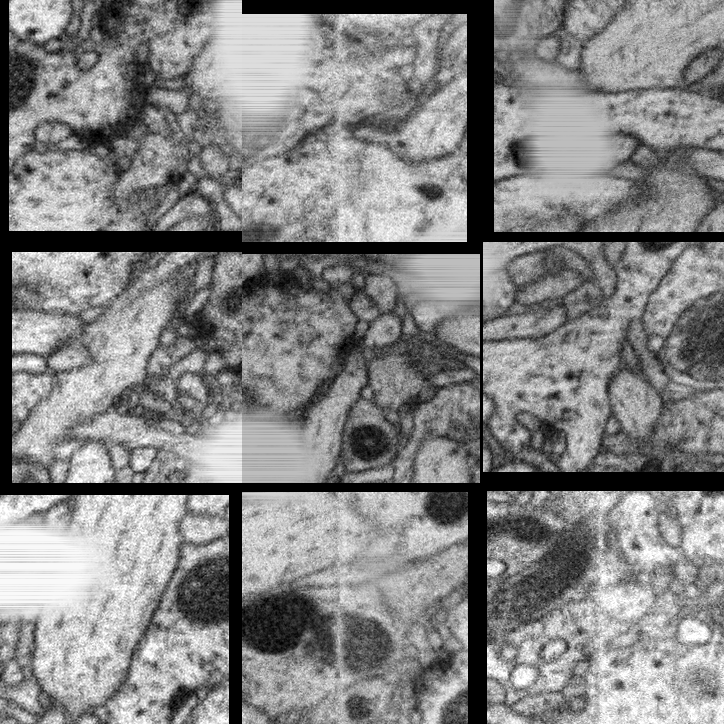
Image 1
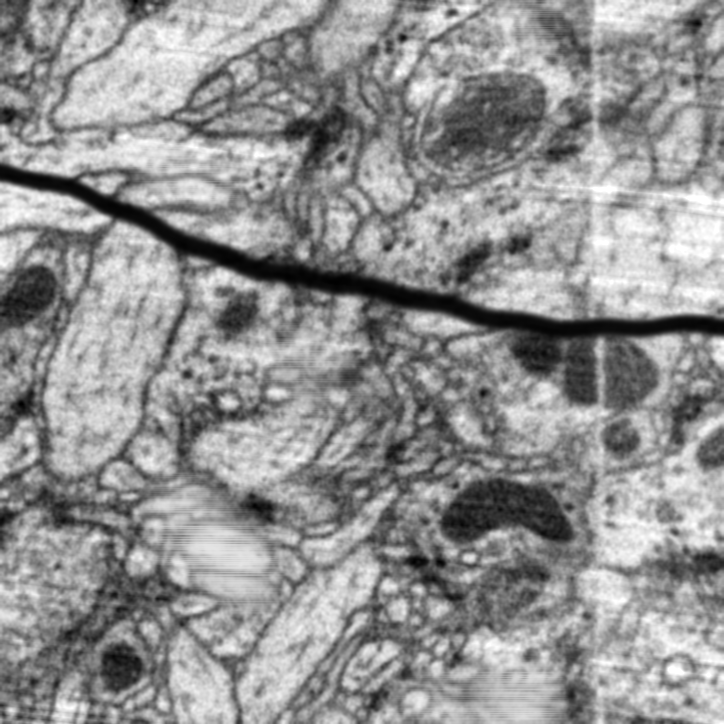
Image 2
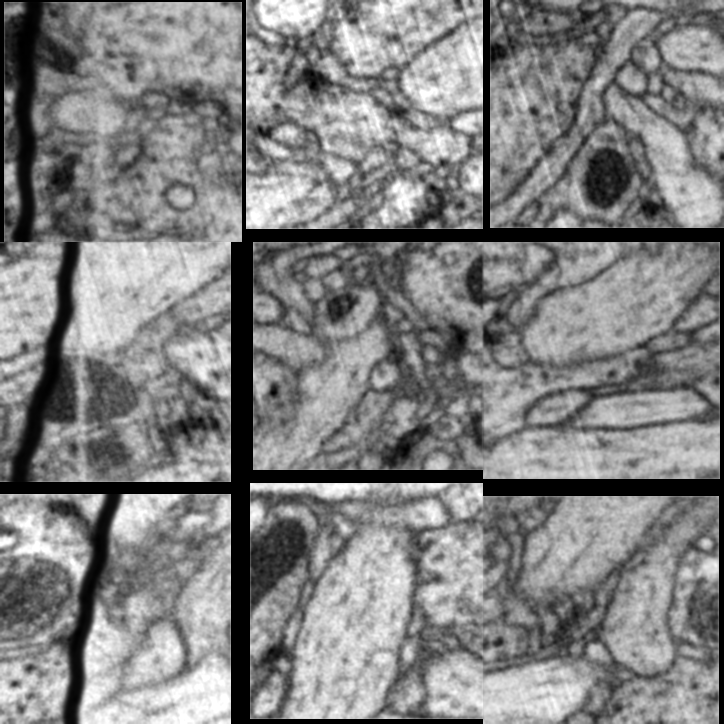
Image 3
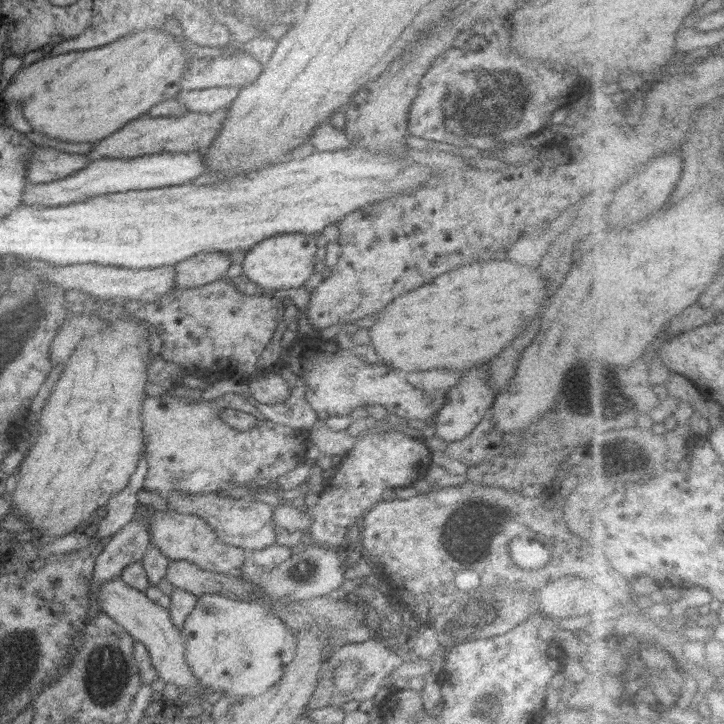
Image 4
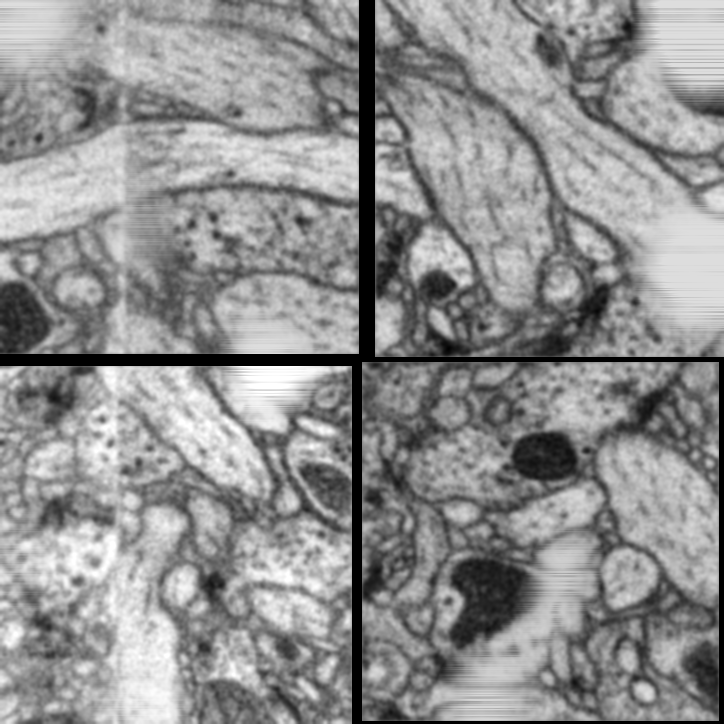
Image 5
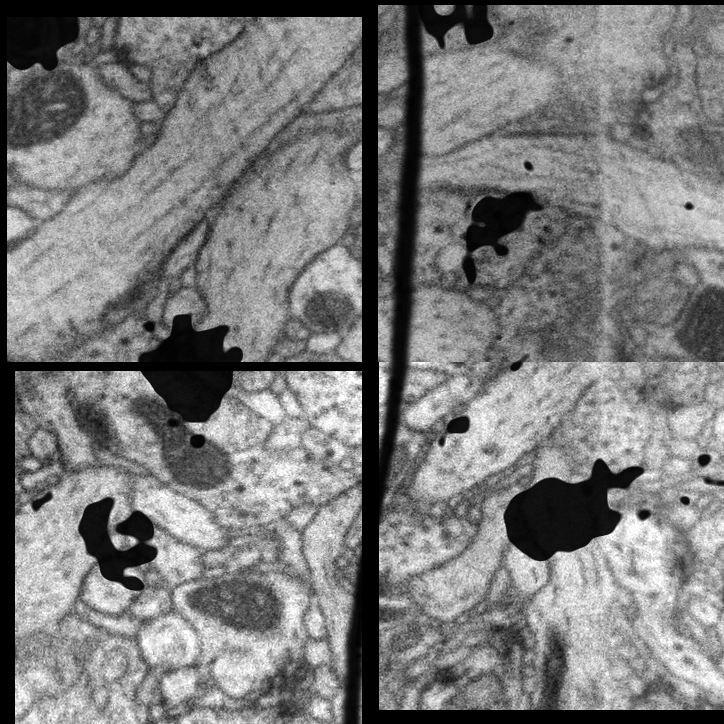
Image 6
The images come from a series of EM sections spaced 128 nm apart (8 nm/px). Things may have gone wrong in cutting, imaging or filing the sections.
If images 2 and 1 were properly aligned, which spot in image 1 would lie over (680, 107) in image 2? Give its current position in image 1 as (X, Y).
(425, 113)

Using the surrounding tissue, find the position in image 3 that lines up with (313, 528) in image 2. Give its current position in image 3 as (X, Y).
(339, 283)

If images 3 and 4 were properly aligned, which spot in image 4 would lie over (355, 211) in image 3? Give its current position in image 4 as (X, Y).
(334, 463)

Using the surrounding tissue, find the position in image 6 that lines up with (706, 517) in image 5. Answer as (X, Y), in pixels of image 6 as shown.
(34, 530)

